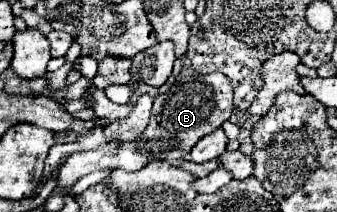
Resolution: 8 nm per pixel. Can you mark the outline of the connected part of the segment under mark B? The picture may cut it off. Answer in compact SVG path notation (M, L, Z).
M185 73L175 79L171 89L163 95L155 97L151 119L143 133L133 141L109 141L105 145L99 145L95 149L77 151L67 157L65 165L59 171L57 187L67 189L77 179L81 179L87 173L99 171L99 169L125 169L125 171L137 171L145 167L149 161L179 161L195 147L195 143L219 129L233 113L233 87L229 79L221 73Z

